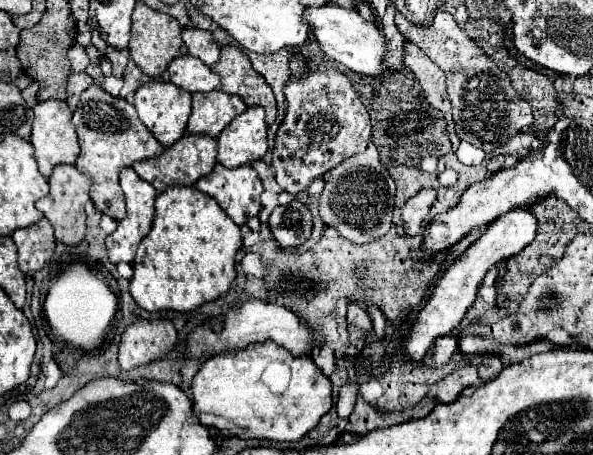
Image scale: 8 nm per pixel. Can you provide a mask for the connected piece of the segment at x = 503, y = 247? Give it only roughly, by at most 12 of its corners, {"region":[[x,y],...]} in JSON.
{"region":[[501,214],[439,278],[405,342],[421,360],[475,302],[483,276],[537,230]]}

